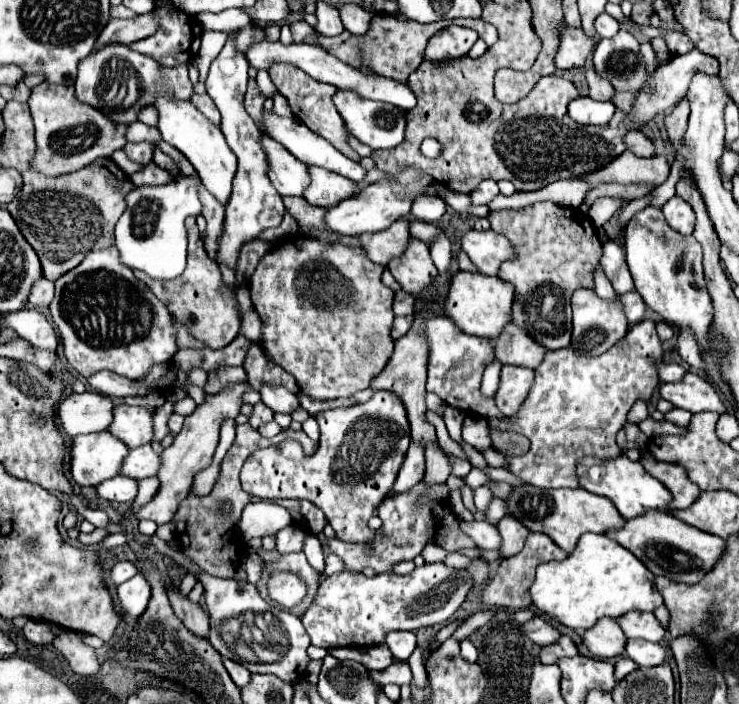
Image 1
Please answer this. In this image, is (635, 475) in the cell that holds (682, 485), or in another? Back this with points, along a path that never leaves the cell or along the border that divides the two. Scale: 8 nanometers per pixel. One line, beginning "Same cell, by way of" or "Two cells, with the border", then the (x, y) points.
Two cells, with the border (639, 461), (648, 474), (660, 480), (673, 494), (673, 502), (669, 505), (670, 511)

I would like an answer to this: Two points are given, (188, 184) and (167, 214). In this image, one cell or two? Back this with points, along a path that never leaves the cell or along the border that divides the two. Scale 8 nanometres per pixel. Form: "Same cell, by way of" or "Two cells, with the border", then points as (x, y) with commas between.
Same cell, by way of (181, 189)

